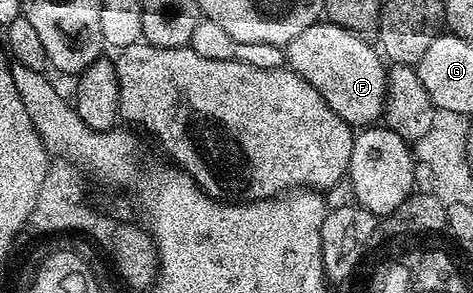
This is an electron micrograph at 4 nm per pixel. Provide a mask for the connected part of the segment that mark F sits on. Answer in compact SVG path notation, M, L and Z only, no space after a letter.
M320 20L315 22L309 28L305 28L305 32L301 32L301 36L293 36L291 43L285 48L285 62L289 69L297 76L304 78L309 84L313 84L313 88L317 88L317 92L321 92L321 100L325 100L325 104L329 104L329 108L333 108L333 112L337 112L337 116L341 116L341 120L345 120L352 128L366 128L372 124L378 123L384 117L383 105L387 103L387 72L388 67L385 65L384 59L381 57L380 51L374 45L371 46L366 42L368 40L362 33L355 33L346 30L328 20Z

